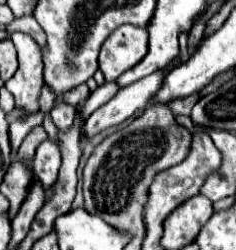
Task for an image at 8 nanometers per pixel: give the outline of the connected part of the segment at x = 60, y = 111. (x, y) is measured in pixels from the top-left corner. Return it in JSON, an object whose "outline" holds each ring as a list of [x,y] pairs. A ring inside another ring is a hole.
{"outline":[[[57,105],[53,111],[51,111],[51,119],[53,119],[53,123],[55,123],[55,127],[59,129],[59,131],[67,131],[67,129],[71,129],[71,125],[73,125],[73,119],[75,119],[75,107],[71,107],[71,105]]]}

